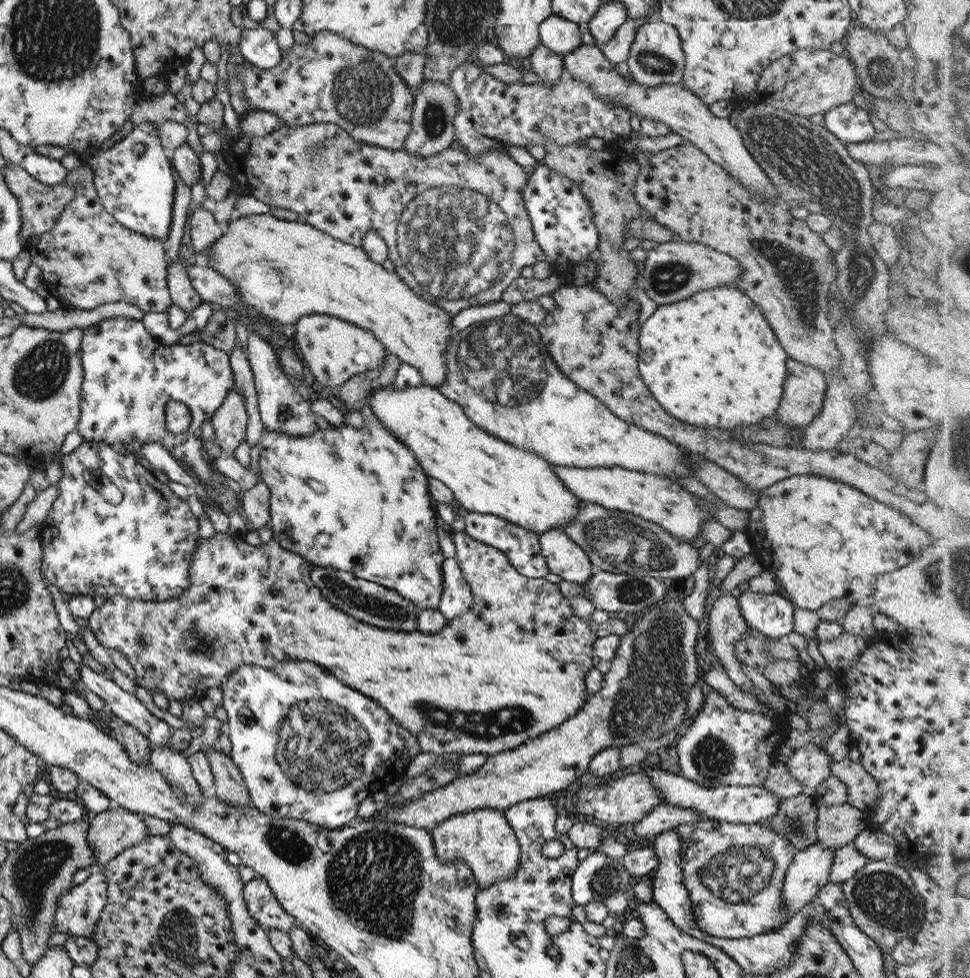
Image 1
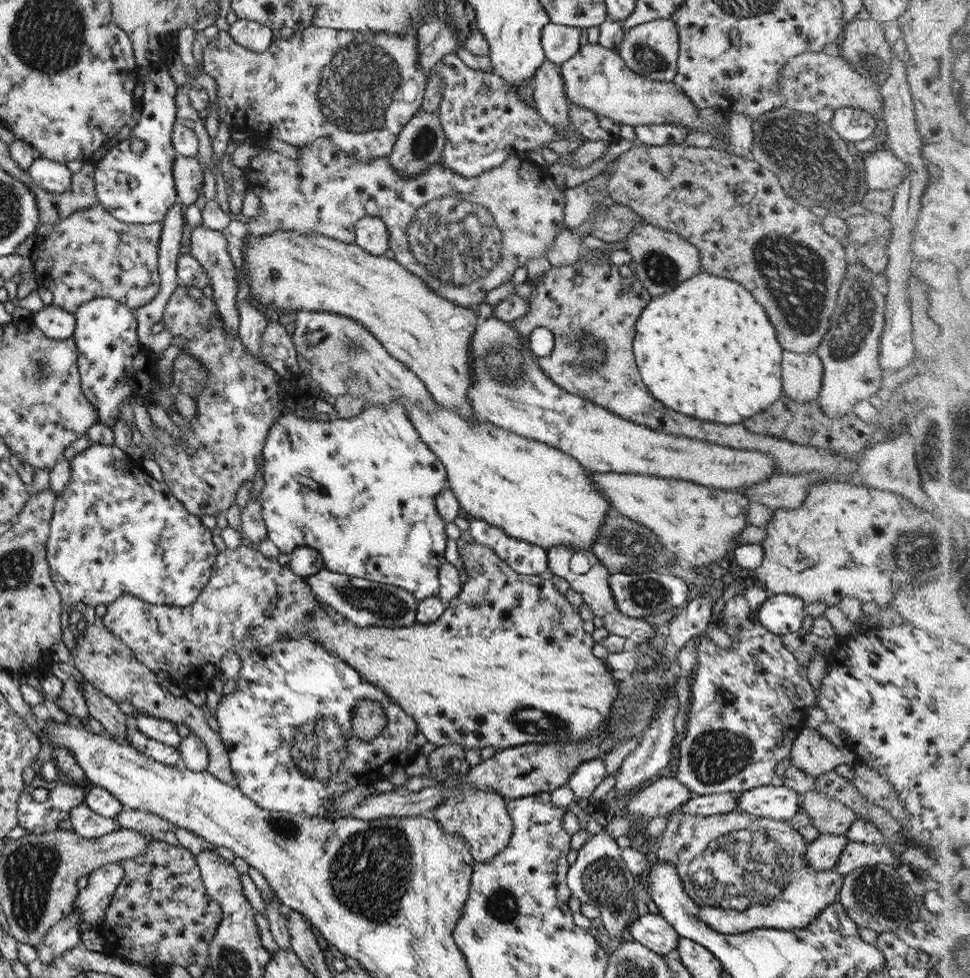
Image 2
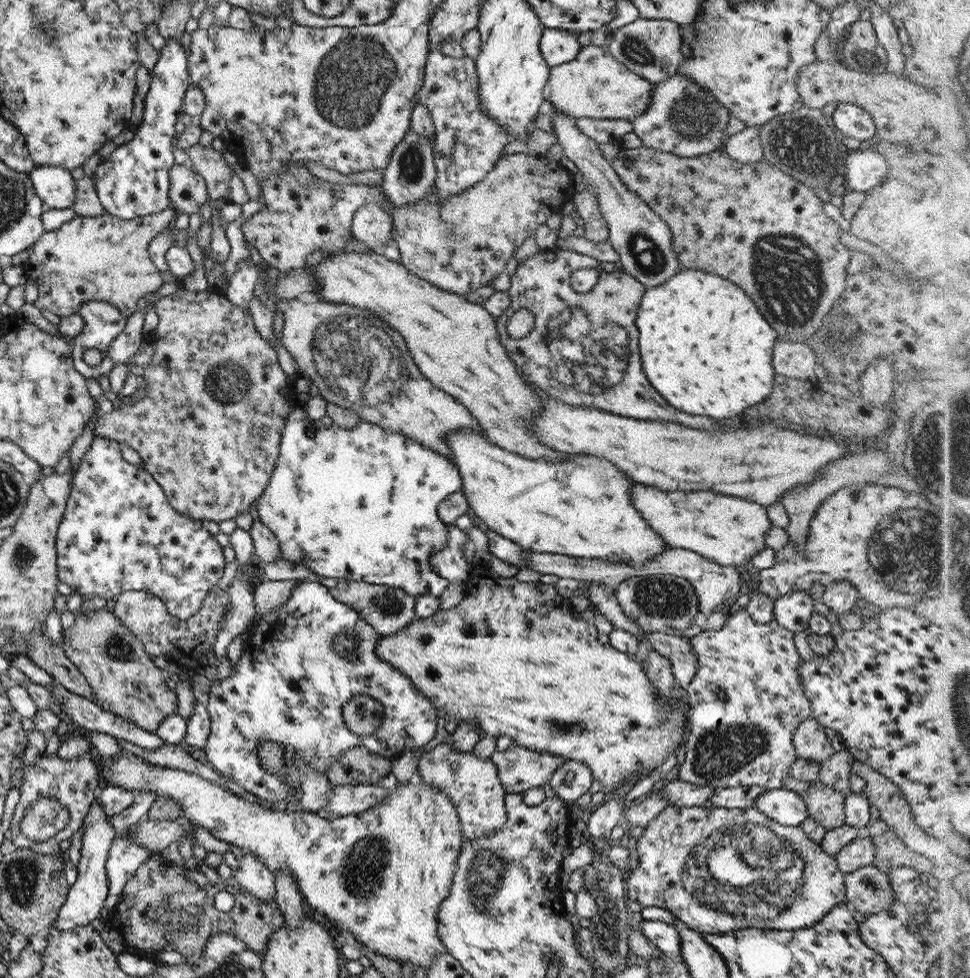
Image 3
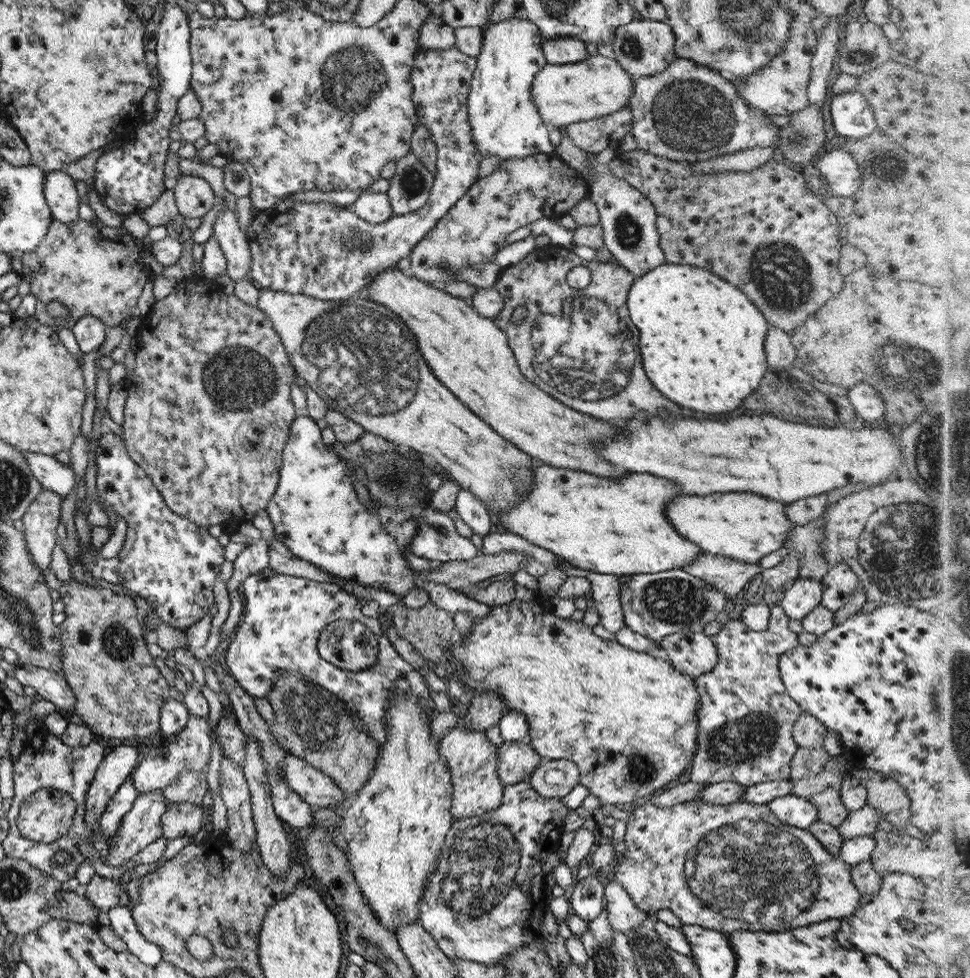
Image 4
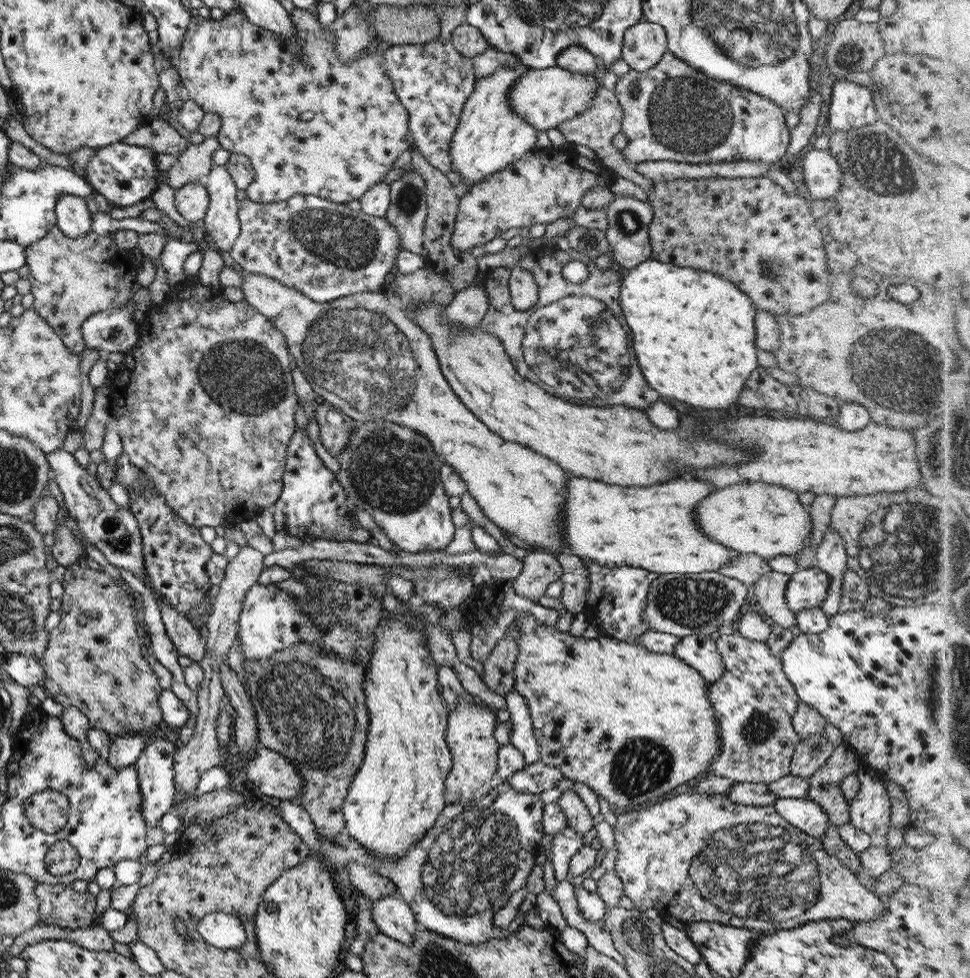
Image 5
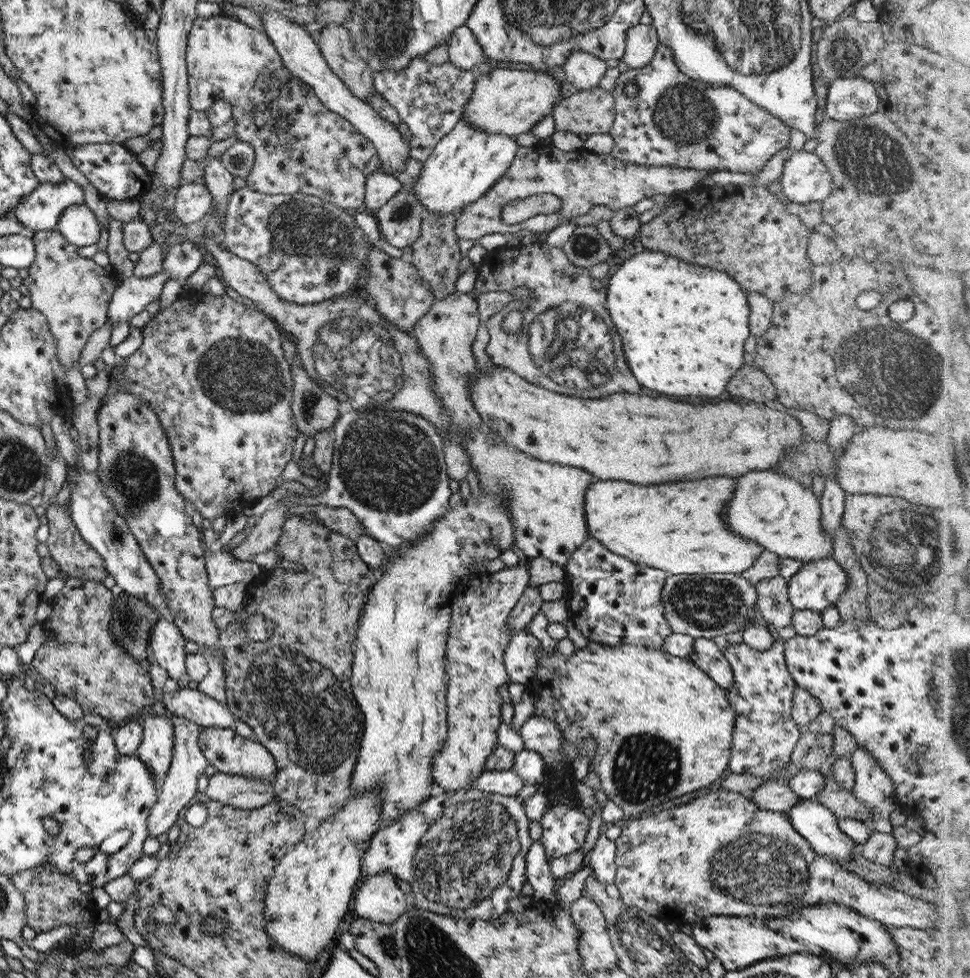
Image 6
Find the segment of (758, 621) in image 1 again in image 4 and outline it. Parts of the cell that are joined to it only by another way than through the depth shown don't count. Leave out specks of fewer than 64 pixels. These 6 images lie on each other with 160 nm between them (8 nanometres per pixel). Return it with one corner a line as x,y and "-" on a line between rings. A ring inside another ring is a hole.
799,576
791,584
785,586
777,605
789,620
800,621
820,605
821,582

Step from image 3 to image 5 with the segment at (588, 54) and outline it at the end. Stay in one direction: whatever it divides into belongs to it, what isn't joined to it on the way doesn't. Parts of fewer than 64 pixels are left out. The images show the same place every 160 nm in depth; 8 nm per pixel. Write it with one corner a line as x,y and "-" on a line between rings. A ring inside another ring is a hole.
553,66
545,69
529,69
509,87
507,102
512,111
535,130
555,129
561,123
581,114
593,101
595,91
599,89
595,76
573,74

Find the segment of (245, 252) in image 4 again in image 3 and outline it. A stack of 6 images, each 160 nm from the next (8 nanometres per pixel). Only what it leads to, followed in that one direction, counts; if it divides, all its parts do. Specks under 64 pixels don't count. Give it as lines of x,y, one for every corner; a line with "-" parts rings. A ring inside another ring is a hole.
249,256
241,260
237,271
228,279
227,289
224,296
235,306
241,307
248,313
249,301
252,299
251,292
258,280
260,267
249,263

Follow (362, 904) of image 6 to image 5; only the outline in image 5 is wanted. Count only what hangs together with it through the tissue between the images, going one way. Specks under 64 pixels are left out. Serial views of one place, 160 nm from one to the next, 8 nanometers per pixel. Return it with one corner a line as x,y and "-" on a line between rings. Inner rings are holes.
397,894
372,900
371,914
373,922
385,936
401,944
412,944
419,926
407,903

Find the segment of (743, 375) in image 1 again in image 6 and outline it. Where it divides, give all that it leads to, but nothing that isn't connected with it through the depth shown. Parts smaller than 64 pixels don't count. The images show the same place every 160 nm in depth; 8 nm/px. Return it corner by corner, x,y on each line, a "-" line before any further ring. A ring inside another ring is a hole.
644,250
620,256
620,265
606,286
607,310
621,336
621,348
629,370
637,382
649,390
669,396
719,398
725,384
743,366
743,342
748,331
746,293
730,277
718,270
689,264
664,252

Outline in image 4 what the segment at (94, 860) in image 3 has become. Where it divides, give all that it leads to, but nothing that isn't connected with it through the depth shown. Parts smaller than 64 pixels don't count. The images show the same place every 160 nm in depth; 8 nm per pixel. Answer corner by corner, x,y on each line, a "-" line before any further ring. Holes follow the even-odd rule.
112,745
104,754
84,798
85,816
83,816
83,821
87,828
96,830
97,819
103,813
111,795
130,776
136,764
137,751
135,747
-
95,873
85,886
79,891
84,893
84,897
99,911
107,912
114,906
123,904
121,902
121,889
125,893
124,882
113,881

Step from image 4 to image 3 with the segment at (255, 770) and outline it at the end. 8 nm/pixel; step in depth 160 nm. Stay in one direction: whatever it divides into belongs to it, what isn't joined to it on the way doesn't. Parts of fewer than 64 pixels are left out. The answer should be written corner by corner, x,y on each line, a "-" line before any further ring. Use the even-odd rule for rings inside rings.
278,870
274,876
276,893
274,898
279,912
283,915
283,925
296,928
300,925
303,913
303,902
292,874
288,870

